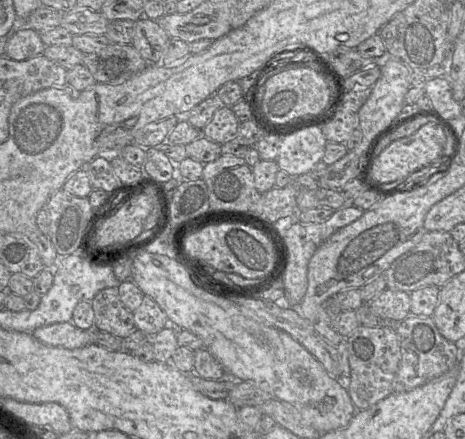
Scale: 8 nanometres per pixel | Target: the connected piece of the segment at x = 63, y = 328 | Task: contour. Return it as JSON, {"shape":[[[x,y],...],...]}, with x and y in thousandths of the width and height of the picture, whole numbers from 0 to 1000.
{"shape":[[[155,733],[82,745],[67,761],[99,786],[142,795],[166,795],[206,784],[206,749],[172,749]]]}

